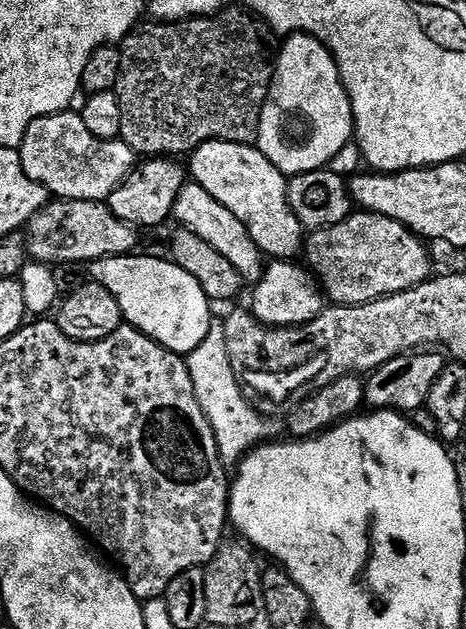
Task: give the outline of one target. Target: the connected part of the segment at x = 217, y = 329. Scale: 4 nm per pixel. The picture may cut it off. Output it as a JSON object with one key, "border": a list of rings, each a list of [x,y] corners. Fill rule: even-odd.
{"border":[[[213,322],[211,324],[210,332],[205,340],[187,356],[187,363],[195,390],[195,398],[215,434],[217,449],[225,465],[240,465],[250,452],[260,448],[262,444],[280,437],[277,435],[283,432],[282,421],[280,424],[277,421],[280,419],[266,418],[258,412],[251,403],[250,397],[246,395],[237,381],[237,375],[231,366],[231,358],[227,354],[224,323]]]}

